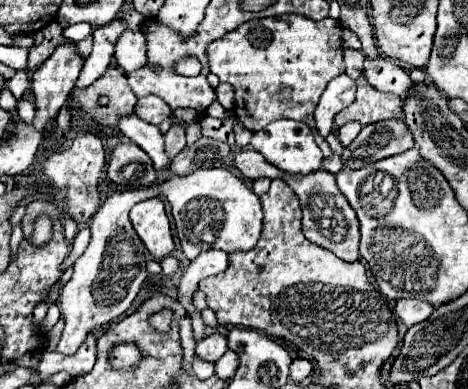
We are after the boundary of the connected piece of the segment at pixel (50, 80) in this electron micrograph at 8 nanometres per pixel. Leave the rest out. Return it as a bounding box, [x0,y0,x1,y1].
[31,41,83,135]

